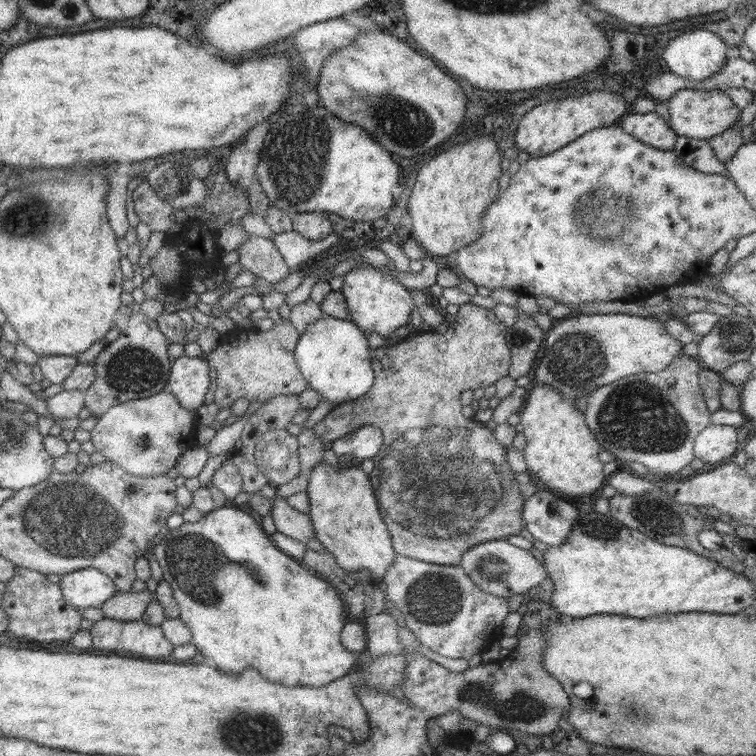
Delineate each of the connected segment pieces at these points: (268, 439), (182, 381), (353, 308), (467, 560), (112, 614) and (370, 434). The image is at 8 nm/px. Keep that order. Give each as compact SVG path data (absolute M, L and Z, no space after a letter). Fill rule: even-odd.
M274 429L264 434L255 446L255 455L258 468L268 477L270 484L276 488L282 484L288 484L296 476L302 474L299 442L297 436L288 433L287 429Z
M182 356L173 361L168 380L168 391L186 409L196 412L204 404L210 388L208 372L211 366L206 358Z
M356 267L343 276L342 294L345 296L350 320L354 321L364 334L377 332L380 336L389 337L396 328L409 324L410 312L416 309L410 289L404 286L391 274L374 267Z
M506 539L481 542L472 546L462 555L460 565L481 590L505 599L528 594L534 586L542 584L549 577L544 563L530 550L512 545Z
M145 589L143 592L117 593L108 599L101 610L106 617L118 620L138 620L146 612L152 602L152 594Z
M374 425L361 426L354 432L337 438L331 449L338 455L348 455L352 458L374 458L379 452L383 443L383 432Z

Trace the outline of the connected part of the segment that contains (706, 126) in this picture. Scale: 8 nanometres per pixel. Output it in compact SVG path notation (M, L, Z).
M684 88L671 96L667 103L670 111L669 125L678 136L710 140L712 137L740 125L742 109L736 106L730 96L720 89L696 90L695 88Z

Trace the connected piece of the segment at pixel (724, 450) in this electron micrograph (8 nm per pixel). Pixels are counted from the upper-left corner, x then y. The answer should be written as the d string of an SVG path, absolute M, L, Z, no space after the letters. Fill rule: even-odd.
M730 425L707 426L699 432L695 440L695 457L704 463L718 464L735 456L736 451L741 449L738 427Z

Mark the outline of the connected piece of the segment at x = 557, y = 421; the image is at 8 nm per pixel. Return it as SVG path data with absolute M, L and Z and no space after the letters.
M539 384L532 388L518 414L525 436L523 452L527 472L541 487L570 499L592 494L605 486L608 476L602 472L603 463L598 457L601 444L585 423L585 413L575 401L568 400L552 386Z

